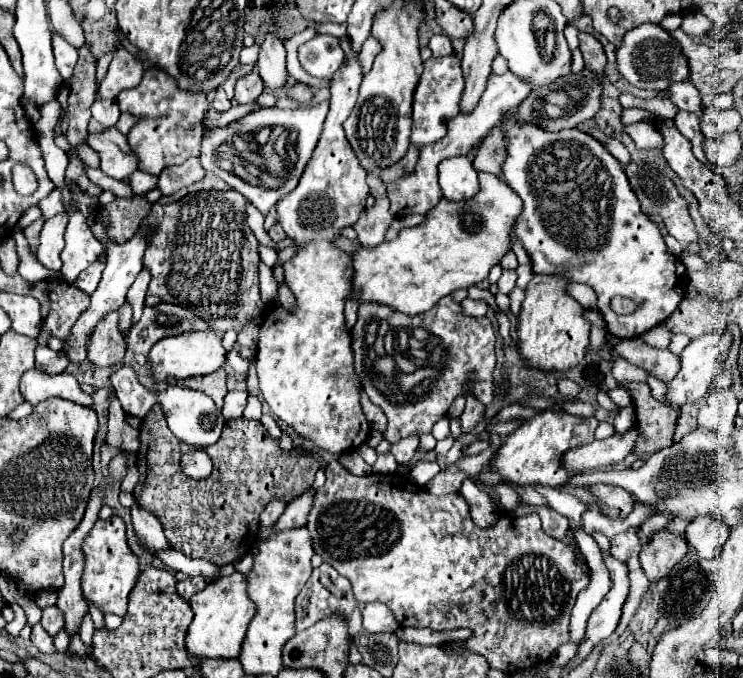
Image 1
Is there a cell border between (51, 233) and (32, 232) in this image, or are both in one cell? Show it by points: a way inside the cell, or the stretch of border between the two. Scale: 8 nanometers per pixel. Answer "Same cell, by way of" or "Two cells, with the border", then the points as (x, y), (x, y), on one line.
Two cells, with the border (35, 252), (37, 250), (37, 247), (39, 246), (40, 233), (42, 231), (42, 228), (44, 227), (45, 221)

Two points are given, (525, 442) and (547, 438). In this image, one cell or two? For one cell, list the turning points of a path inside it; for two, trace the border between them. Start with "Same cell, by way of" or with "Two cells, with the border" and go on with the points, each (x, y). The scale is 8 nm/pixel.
Same cell, by way of (528, 451)

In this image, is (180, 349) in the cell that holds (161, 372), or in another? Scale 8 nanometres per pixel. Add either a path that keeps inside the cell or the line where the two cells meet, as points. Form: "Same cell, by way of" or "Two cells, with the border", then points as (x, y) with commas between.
Same cell, by way of (167, 364)

